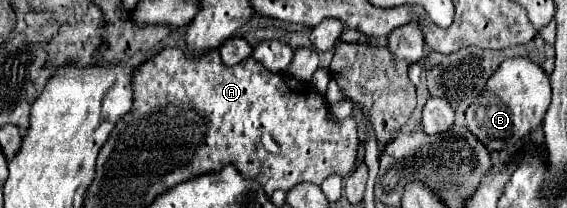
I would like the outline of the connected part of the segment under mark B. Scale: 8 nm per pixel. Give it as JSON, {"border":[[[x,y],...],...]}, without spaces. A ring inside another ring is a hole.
{"border":[[[509,58],[501,62],[495,74],[487,80],[485,90],[473,100],[465,112],[469,132],[489,150],[509,150],[517,140],[537,128],[551,102],[549,76],[529,58]]]}

